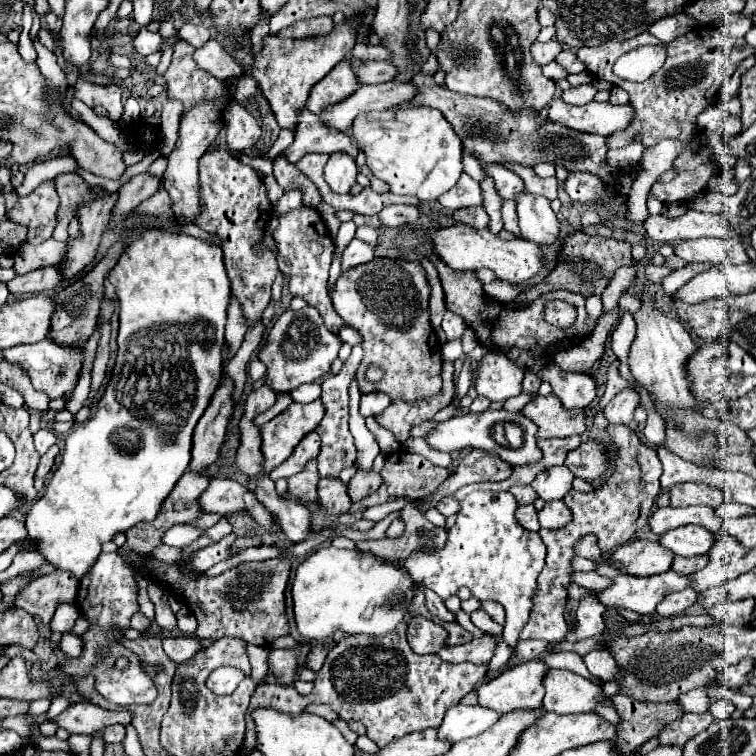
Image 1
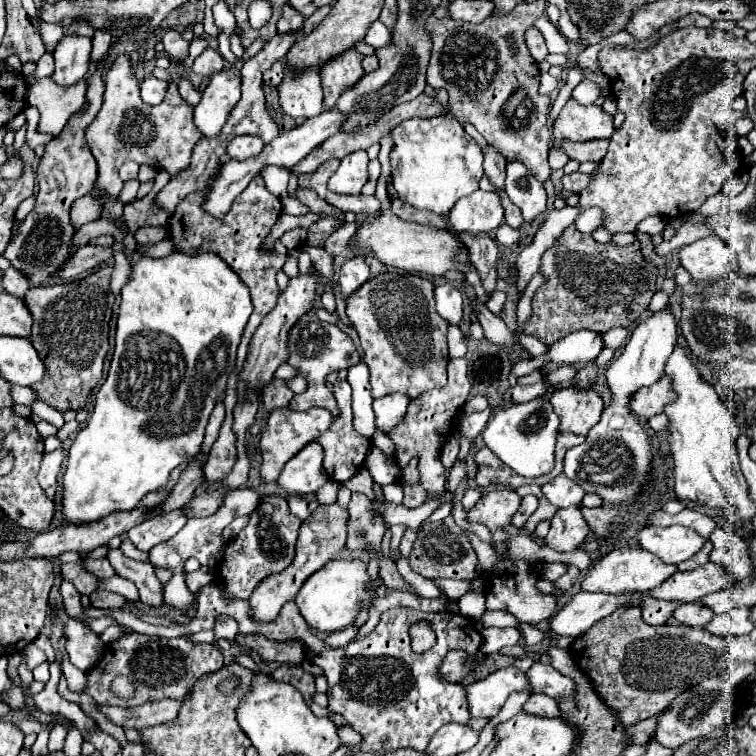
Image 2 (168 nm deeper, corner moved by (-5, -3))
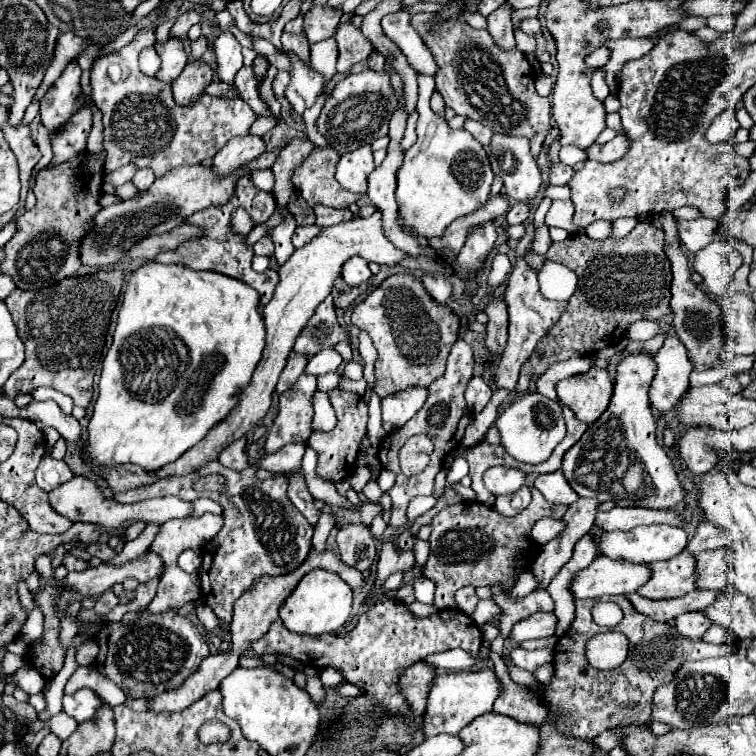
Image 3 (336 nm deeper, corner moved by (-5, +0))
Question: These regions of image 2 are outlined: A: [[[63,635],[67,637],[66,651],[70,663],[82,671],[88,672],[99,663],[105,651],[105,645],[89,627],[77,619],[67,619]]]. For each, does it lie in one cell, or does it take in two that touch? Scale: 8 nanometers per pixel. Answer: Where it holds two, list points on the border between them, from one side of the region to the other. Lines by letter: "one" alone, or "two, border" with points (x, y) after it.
A: one

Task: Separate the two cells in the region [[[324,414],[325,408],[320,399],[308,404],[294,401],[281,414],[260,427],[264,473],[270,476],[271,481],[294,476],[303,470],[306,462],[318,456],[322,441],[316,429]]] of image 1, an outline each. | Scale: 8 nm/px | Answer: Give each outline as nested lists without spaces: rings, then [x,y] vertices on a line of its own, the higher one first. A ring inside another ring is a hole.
[[[320,399],[308,404],[293,402],[273,420],[260,427],[264,473],[267,475],[287,460],[305,434],[314,432],[321,423],[325,408]]]
[[[314,431],[305,434],[301,442],[299,442],[295,450],[293,450],[291,456],[268,474],[271,481],[277,481],[279,478],[287,479],[301,472],[306,462],[318,456],[321,443],[322,441],[320,441],[318,432]]]

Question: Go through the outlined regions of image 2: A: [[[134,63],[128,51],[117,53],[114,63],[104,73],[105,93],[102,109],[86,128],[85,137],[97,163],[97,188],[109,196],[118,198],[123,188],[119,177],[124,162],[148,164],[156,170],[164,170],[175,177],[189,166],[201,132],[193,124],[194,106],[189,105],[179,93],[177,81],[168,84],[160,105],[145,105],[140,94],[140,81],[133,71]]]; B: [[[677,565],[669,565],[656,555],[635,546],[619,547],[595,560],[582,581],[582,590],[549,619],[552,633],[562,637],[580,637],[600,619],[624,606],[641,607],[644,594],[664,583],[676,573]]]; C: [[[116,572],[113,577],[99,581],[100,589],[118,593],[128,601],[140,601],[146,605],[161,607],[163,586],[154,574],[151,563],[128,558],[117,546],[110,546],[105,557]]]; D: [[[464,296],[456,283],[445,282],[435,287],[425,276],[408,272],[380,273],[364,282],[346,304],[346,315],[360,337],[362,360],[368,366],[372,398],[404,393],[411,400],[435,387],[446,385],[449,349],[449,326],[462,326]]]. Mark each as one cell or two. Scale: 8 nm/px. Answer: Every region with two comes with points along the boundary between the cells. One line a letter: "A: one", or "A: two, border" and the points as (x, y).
A: one
B: two, border (581, 591), (605, 592), (609, 594), (641, 592), (643, 594)
C: two, border (116, 574), (128, 578), (135, 585), (139, 598)
D: two, border (435, 287), (433, 291), (435, 310), (449, 325)

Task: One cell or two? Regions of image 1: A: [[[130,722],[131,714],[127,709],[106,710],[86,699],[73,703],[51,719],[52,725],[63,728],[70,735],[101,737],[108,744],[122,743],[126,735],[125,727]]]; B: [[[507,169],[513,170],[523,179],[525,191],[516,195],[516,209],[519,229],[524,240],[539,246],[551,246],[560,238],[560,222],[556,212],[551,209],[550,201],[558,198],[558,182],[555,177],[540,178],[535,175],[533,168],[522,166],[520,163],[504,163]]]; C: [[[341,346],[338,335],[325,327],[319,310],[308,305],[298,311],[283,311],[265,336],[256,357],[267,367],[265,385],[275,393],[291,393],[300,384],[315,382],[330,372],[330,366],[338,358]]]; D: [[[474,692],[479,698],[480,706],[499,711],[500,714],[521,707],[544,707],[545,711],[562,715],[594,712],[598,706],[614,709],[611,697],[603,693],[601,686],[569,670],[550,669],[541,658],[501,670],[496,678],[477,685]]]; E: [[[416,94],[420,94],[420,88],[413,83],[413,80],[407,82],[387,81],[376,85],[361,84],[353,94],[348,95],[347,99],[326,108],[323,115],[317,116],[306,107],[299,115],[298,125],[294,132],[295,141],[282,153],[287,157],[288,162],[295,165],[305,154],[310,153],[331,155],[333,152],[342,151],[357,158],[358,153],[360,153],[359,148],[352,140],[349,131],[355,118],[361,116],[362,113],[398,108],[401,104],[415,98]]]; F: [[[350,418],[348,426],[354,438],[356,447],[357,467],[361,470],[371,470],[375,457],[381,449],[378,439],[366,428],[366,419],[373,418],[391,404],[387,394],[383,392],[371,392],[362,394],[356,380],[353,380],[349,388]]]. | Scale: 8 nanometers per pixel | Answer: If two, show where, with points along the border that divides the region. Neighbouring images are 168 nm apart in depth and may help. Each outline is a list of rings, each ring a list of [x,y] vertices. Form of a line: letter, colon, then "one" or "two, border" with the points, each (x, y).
A: two, border (125, 726), (119, 723), (107, 725), (92, 735)
B: two, border (525, 191), (542, 195), (550, 200)
C: one
D: two, border (549, 668), (542, 679), (545, 691), (542, 697), (542, 706)
E: two, border (320, 116), (319, 118), (330, 128), (348, 130)
F: two, border (361, 393), (358, 411), (366, 418)

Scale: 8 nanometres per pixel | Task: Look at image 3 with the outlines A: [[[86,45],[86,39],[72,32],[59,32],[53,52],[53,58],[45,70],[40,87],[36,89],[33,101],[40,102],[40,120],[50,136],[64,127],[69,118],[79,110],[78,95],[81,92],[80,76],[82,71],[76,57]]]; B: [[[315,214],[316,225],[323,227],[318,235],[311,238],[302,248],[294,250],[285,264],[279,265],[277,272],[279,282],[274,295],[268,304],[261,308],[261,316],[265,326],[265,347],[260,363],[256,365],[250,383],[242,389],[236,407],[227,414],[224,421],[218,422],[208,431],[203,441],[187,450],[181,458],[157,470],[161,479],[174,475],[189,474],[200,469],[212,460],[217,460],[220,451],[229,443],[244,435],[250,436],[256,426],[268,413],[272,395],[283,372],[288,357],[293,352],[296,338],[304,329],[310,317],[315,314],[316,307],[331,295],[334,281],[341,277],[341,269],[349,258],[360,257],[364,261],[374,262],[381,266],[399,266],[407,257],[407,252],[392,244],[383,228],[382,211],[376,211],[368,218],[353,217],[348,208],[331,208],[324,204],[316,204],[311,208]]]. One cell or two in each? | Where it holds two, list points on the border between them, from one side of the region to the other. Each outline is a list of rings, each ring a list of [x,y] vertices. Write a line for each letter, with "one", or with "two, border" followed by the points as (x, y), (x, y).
A: two, border (74, 59), (63, 68), (57, 78), (47, 88), (41, 100)
B: two, border (353, 218), (338, 222), (323, 227)

